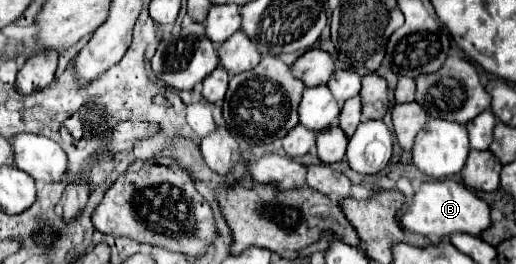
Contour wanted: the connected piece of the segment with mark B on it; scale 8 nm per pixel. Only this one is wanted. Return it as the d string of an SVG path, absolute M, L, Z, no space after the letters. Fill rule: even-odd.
M433 180L423 182L419 192L415 192L413 200L409 202L409 210L401 216L401 224L405 230L413 234L429 236L433 240L451 236L455 232L467 232L471 236L479 236L479 232L483 232L483 228L491 224L491 212L489 204L477 198L463 184L457 184L453 180Z

